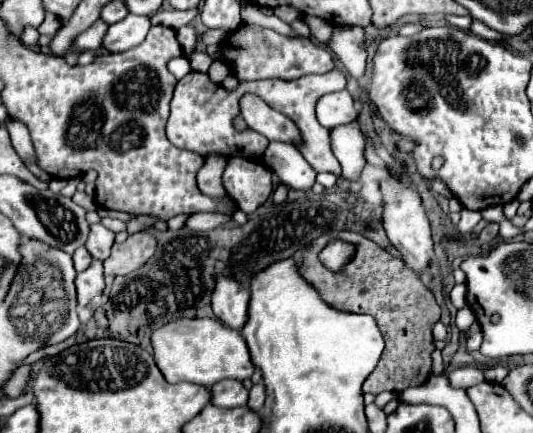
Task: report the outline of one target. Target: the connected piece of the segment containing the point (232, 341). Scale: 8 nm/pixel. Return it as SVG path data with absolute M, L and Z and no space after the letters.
M180 318L168 322L152 334L152 346L156 364L170 384L186 380L198 386L212 386L226 378L242 382L254 374L254 364L240 332L212 318Z

